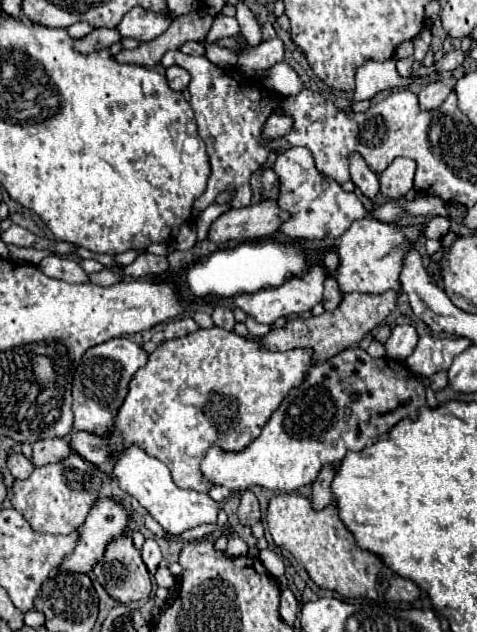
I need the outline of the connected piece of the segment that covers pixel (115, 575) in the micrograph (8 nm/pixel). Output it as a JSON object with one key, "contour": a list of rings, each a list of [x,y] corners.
{"contour":[[[128,535],[108,545],[104,559],[94,567],[94,575],[106,593],[120,603],[144,599],[152,589],[150,573]]]}

